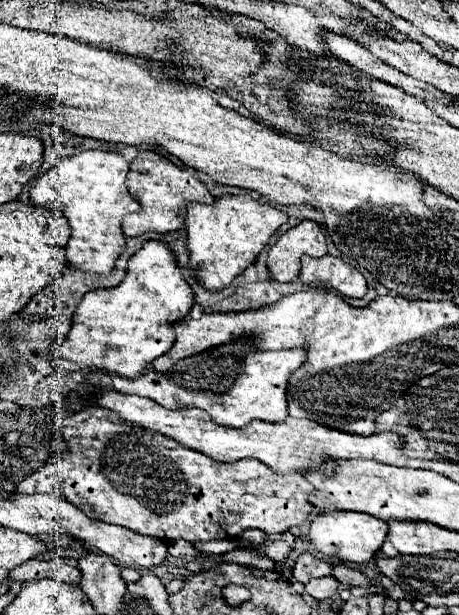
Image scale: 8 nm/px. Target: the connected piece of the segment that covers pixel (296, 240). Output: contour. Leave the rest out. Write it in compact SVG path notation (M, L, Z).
M303 221L297 227L289 229L269 249L267 269L271 273L271 279L279 283L297 281L299 267L301 267L301 255L309 255L309 257L327 255L325 235L321 227L313 221Z

